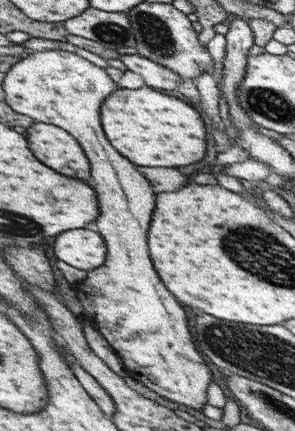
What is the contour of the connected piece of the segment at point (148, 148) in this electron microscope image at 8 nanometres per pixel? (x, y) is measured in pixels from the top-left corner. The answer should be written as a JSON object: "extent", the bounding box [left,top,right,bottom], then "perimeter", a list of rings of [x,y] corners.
{"extent":[102,87,206,167],"perimeter":[[[150,87],[142,89],[118,89],[114,95],[110,95],[102,103],[102,127],[108,137],[108,141],[114,145],[120,155],[130,159],[136,165],[142,167],[184,167],[200,161],[206,155],[206,129],[204,121],[198,111],[194,111],[188,103],[164,95],[160,91],[154,91]]]}

